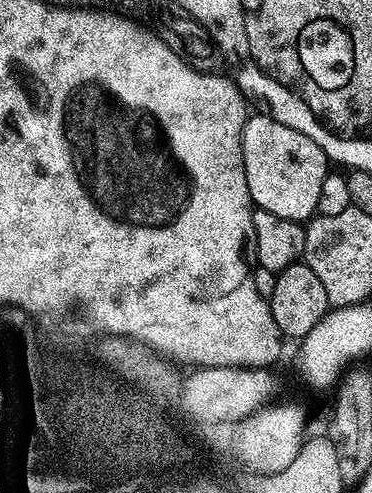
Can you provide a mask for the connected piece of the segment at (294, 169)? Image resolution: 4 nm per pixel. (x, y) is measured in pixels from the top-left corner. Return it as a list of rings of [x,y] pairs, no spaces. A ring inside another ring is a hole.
[[[267,113],[249,114],[244,120],[244,132],[240,138],[246,185],[250,189],[253,204],[274,217],[286,217],[303,224],[317,214],[318,196],[322,181],[330,173],[330,160],[326,152],[306,133],[282,125]]]

